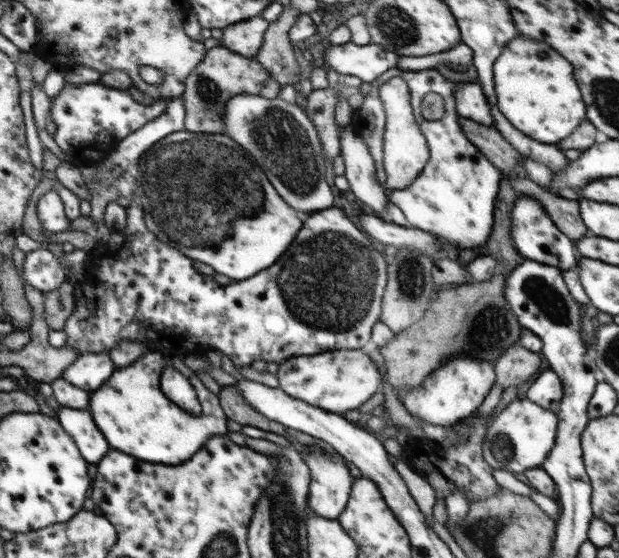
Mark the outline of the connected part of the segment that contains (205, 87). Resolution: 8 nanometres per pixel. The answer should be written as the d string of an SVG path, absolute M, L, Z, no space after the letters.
M223 45L206 50L201 64L185 80L181 95L186 109L184 130L197 134L226 134L222 114L229 98L239 93L277 98L281 88L255 59L242 57Z

